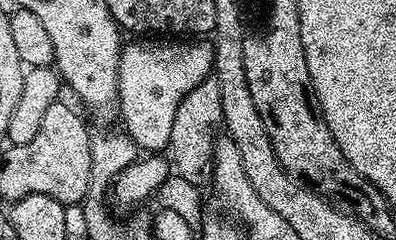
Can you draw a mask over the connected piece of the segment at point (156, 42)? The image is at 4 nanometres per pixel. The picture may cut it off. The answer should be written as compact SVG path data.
M132 39L129 45L127 42L121 48L116 96L120 105L120 121L124 124L121 125L123 132L136 144L137 150L152 155L167 150L179 104L196 84L210 77L213 63L214 51L204 39Z

